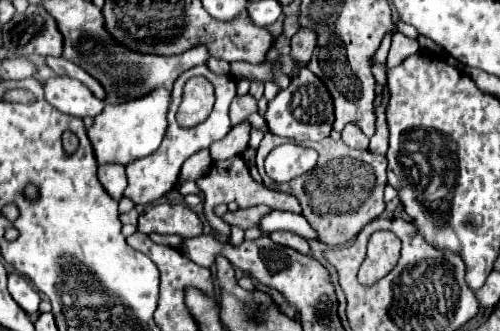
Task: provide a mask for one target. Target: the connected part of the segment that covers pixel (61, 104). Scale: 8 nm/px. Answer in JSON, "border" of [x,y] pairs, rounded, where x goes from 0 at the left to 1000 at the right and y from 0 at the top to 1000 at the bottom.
{"border":[[[106,233],[90,245],[90,299],[118,335],[150,353],[190,353],[206,329],[182,269],[142,233]]]}

